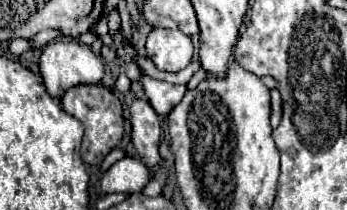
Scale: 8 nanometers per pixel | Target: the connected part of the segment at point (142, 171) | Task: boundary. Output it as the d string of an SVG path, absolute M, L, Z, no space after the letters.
M125 156L117 164L113 164L103 180L101 180L101 190L107 194L113 192L123 192L123 194L133 194L141 192L149 182L149 170L139 158Z

